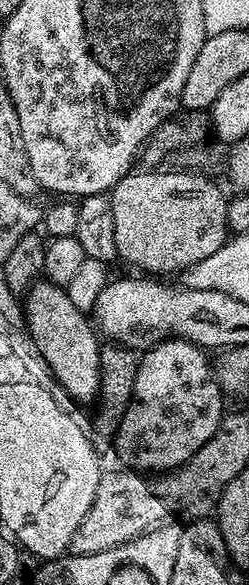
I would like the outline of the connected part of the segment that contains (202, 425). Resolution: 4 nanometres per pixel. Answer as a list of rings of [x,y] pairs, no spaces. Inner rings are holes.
[[[172,338],[140,357],[131,402],[117,427],[115,452],[133,470],[172,470],[187,463],[215,434],[223,409],[221,385],[204,351],[190,341]]]

